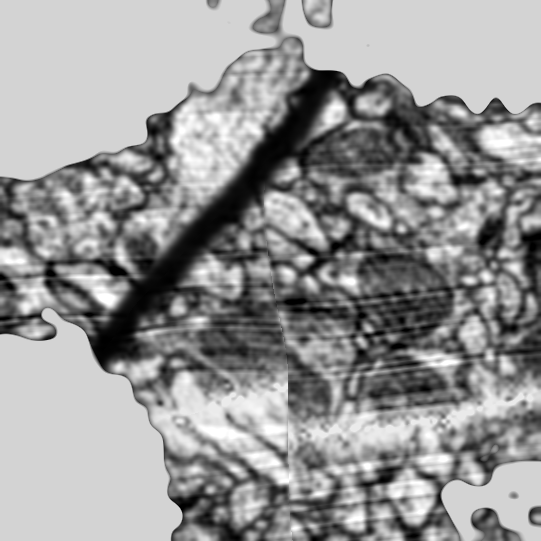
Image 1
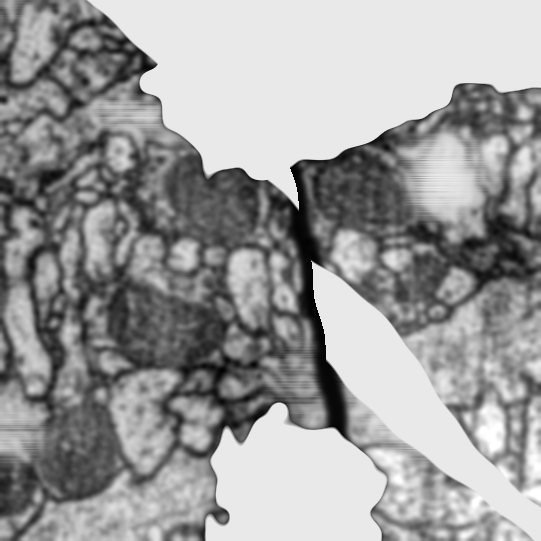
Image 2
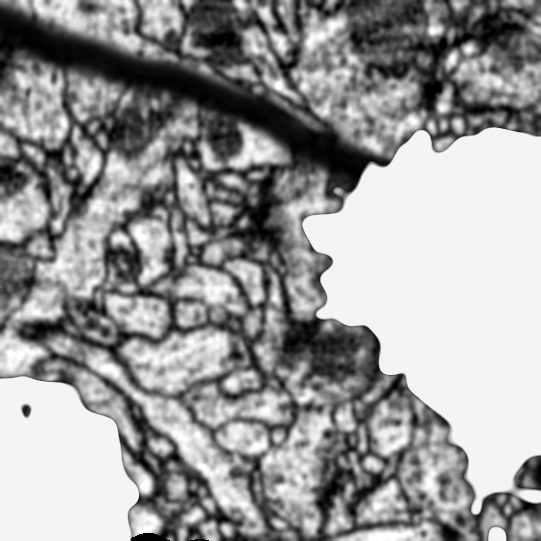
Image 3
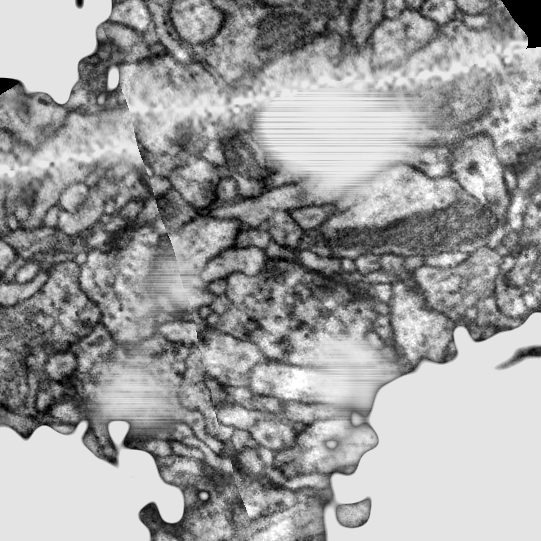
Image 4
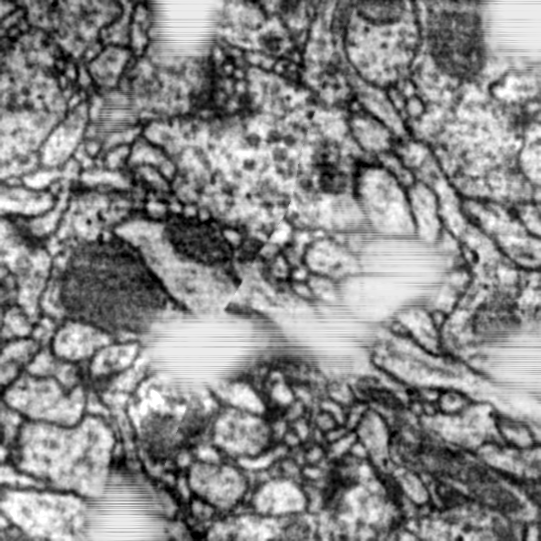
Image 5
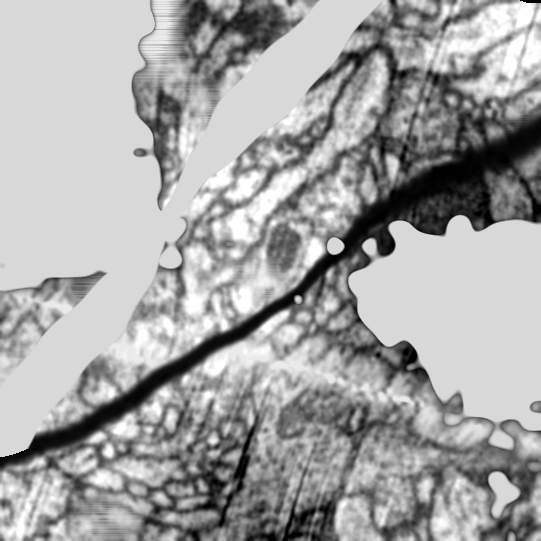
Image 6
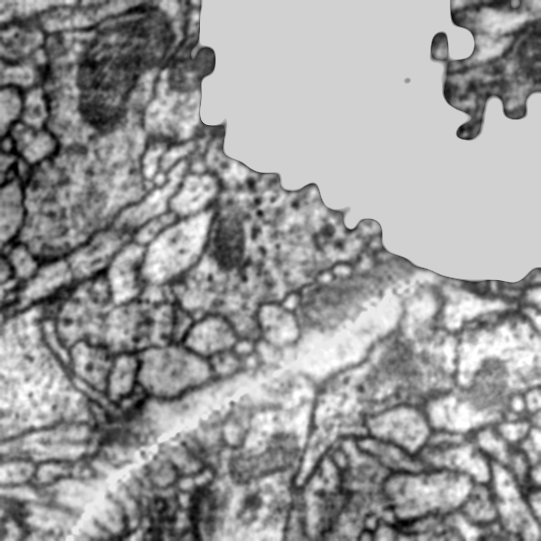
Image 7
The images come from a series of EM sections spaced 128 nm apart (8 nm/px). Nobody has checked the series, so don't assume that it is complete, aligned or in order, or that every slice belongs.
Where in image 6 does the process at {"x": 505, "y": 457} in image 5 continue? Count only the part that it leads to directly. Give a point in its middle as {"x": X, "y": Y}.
{"x": 142, "y": 508}

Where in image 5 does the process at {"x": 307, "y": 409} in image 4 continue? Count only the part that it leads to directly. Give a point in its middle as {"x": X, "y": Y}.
{"x": 374, "y": 137}

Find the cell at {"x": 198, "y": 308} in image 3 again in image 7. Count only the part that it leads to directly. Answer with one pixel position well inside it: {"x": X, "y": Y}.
{"x": 278, "y": 325}

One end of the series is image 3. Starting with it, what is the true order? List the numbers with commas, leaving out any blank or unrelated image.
3, 1, 2, 4, 6, 7, 5

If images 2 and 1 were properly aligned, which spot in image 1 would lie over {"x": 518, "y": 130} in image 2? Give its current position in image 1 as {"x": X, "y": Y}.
{"x": 180, "y": 485}

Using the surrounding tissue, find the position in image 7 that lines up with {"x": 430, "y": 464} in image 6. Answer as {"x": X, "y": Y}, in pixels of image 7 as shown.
{"x": 375, "y": 525}

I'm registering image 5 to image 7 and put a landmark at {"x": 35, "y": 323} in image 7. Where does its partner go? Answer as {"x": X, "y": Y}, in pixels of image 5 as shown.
{"x": 497, "y": 264}

